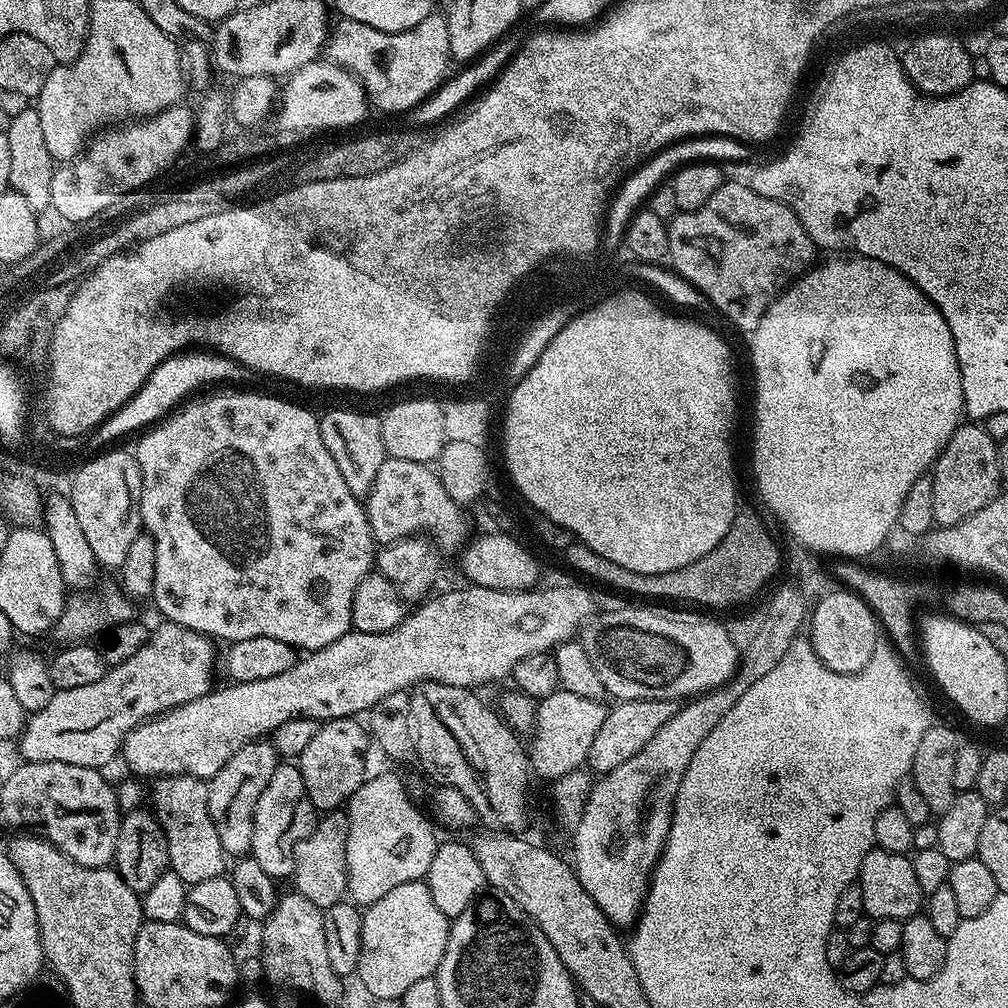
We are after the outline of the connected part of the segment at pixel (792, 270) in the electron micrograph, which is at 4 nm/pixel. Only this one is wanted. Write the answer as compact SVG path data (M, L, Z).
M726 182L718 190L714 190L714 194L710 194L710 198L701 208L693 212L677 211L671 220L667 221L668 225L668 254L667 263L673 272L677 272L682 278L686 278L686 282L690 282L702 293L705 301L709 305L713 304L730 323L736 328L741 328L744 334L751 334L758 326L758 322L762 322L762 314L766 314L766 310L775 302L776 297L788 287L794 280L799 280L809 268L813 267L815 258L818 255L818 249L812 243L812 239L806 234L806 230L802 226L802 222L798 222L798 218L789 208L782 202L774 202L774 198L762 198L762 194L758 194L747 183L732 184Z

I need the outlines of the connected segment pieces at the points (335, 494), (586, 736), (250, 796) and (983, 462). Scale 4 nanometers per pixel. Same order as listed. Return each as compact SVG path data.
M228 392L225 396L196 399L181 403L175 411L149 427L134 447L142 474L140 523L143 531L154 542L156 573L152 596L156 600L157 610L164 615L165 621L189 628L203 636L211 636L217 641L278 638L278 642L286 642L291 648L305 653L317 652L320 648L330 646L330 642L338 642L338 638L353 631L354 590L358 590L362 578L373 571L374 541L361 497L350 494L350 486L346 486L334 458L330 458L330 450L326 450L326 442L322 442L317 413L312 413L300 404L291 404L280 396L263 396L260 392Z
M563 690L551 692L539 701L536 707L536 726L530 733L530 768L547 782L570 774L585 763L590 754L590 746L598 735L602 722L606 722L608 708L599 700L581 698Z
M253 742L242 746L242 750L238 750L238 754L234 754L230 762L226 762L226 766L207 781L210 818L214 822L214 830L218 830L218 842L222 842L229 857L239 858L251 853L254 806L258 806L258 798L262 798L262 790L266 790L277 763L276 749L271 743Z
M964 422L954 430L947 446L930 469L934 486L934 518L941 528L949 528L982 510L1001 491L998 444L979 423Z

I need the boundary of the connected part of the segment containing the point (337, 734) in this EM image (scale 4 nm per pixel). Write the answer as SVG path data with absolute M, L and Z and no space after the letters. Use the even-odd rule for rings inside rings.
M359 719L326 720L306 750L302 750L298 758L302 782L310 802L321 813L343 809L349 798L363 786L369 771L364 761L368 756L368 744L370 748L370 733Z

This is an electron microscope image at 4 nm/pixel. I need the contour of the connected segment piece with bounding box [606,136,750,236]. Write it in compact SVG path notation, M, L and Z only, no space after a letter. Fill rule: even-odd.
M706 136L704 138L708 141L708 144L690 144L687 140L682 140L681 143L684 148L677 148L675 144L670 144L667 148L661 148L656 155L649 160L645 160L635 172L624 177L606 208L606 218L612 221L612 236L616 236L616 232L626 231L629 222L632 220L632 215L651 197L657 188L661 187L675 173L676 169L683 168L693 162L744 160L748 156L748 151L750 151L747 143L729 140L726 136Z

